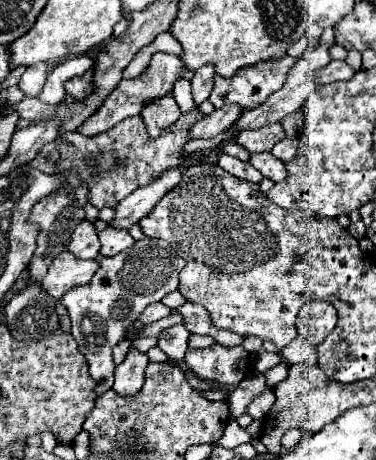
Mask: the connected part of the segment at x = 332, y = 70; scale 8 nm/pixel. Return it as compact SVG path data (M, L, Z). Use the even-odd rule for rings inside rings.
M331 60L331 64L327 64L327 68L315 72L315 82L317 84L331 84L337 80L351 80L353 76L355 76L355 68L351 68L347 62Z

